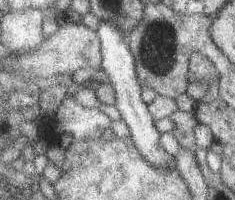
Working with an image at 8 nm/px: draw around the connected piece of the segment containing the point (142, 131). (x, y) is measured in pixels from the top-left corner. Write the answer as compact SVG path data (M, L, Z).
M100 20L99 35L103 42L103 69L105 70L112 86L116 88L118 102L115 106L119 109L121 116L129 126L131 136L136 141L140 152L144 153L152 164L162 168L162 170L176 170L178 162L176 156L170 155L160 145L160 137L162 133L156 128L156 119L150 112L150 105L144 102L143 90L144 86L140 82L138 76L137 62L132 47L130 46L130 39L122 32L122 28L110 20Z

